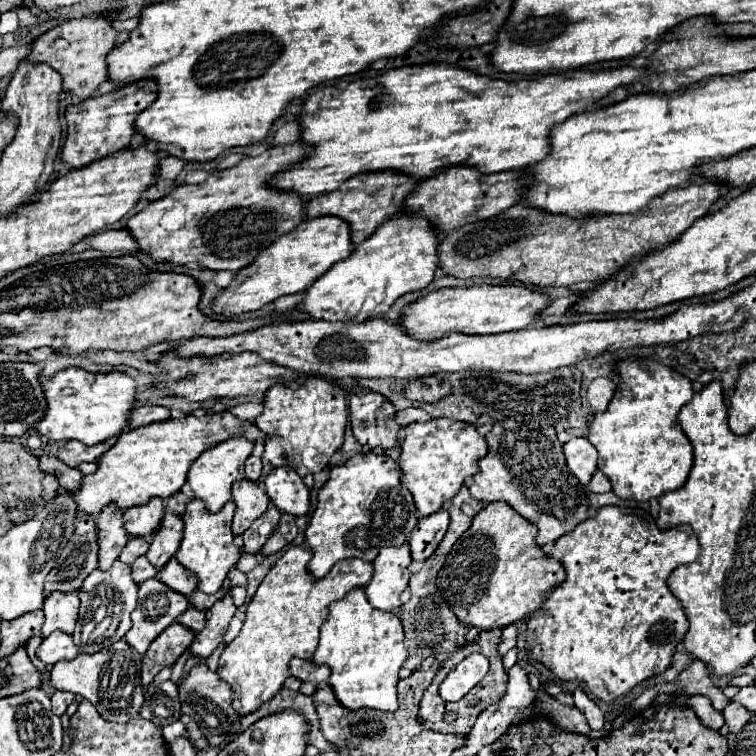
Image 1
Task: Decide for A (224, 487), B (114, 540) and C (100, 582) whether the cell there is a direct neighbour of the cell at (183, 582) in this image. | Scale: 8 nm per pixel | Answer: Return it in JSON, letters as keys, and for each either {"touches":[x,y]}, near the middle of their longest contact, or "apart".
{"A":"apart","B":"apart","C":"apart"}

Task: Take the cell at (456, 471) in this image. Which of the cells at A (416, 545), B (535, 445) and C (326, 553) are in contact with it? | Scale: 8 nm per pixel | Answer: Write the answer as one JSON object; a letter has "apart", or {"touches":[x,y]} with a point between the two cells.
{"A":{"touches":[431,513]},"B":{"touches":[481,457]},"C":{"touches":[405,486]}}

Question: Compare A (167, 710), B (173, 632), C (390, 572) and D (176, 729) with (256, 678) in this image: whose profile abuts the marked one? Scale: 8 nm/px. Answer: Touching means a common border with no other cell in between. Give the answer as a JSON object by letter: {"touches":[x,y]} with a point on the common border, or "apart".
{"A":"apart","B":"apart","C":{"touches":[371,576]},"D":"apart"}

